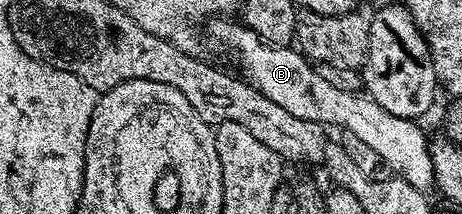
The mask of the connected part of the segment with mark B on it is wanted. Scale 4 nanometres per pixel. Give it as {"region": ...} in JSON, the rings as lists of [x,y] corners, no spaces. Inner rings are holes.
{"region":[[[223,16],[208,21],[205,26],[206,33],[208,30],[221,45],[228,46],[235,53],[235,58],[243,69],[242,77],[250,82],[253,88],[269,96],[273,104],[285,108],[285,112],[293,116],[301,116],[301,120],[318,122],[324,128],[344,126],[351,138],[361,140],[361,144],[369,144],[369,148],[373,148],[373,152],[381,156],[383,165],[392,175],[404,178],[409,184],[413,184],[413,188],[424,192],[435,186],[431,142],[426,132],[419,127],[418,121],[393,116],[393,112],[385,112],[385,108],[368,98],[366,93],[338,89],[329,84],[298,49],[287,44],[266,42],[242,21],[227,21],[231,20]]]}

